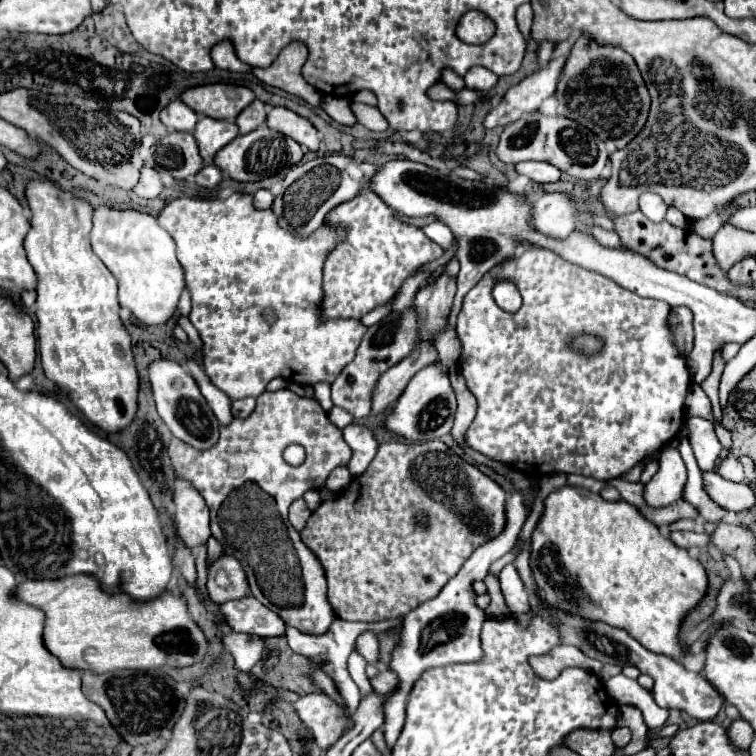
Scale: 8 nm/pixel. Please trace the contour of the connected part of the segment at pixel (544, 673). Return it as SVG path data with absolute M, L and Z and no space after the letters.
M558 645L546 655L534 655L530 657L530 665L534 671L538 671L540 677L558 677L566 667L582 667L594 675L598 675L602 669L600 661L586 657L578 647L570 645Z

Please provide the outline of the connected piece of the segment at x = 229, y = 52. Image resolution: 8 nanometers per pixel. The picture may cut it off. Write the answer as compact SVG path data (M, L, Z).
M224 39L220 43L214 45L212 49L212 61L218 69L228 69L228 71L238 71L238 73L250 73L252 67L242 63L236 55L234 55L234 45L230 43L230 39Z

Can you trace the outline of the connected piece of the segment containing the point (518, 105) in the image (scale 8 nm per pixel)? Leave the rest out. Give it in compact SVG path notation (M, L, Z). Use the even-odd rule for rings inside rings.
M566 57L554 59L548 69L540 69L530 77L522 79L518 85L510 87L502 97L500 105L494 111L490 111L488 117L484 119L484 127L486 129L494 129L498 125L504 127L514 123L518 117L526 113L538 111L542 101L556 91L556 83L564 67L564 61Z

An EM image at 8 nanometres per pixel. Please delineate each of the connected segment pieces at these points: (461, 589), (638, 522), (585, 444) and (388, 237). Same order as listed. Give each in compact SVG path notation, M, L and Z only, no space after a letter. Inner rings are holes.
M512 491L510 497L506 499L506 527L502 529L502 533L496 535L494 539L486 541L482 547L476 547L474 553L470 555L470 559L466 559L466 563L462 565L462 569L442 587L442 591L434 599L422 603L420 607L416 607L414 611L410 611L404 617L402 631L400 631L400 643L394 649L392 661L390 661L390 669L394 669L398 673L398 691L392 697L388 697L384 703L386 745L392 747L404 727L408 695L410 695L414 681L422 675L422 671L436 667L436 665L446 665L446 663L478 661L484 655L482 647L480 647L480 629L482 629L482 623L486 621L486 615L474 603L476 593L472 589L472 583L476 579L482 581L486 577L490 565L514 547L516 537L518 537L524 521L528 519L530 511L532 511L532 507L524 503L522 491Z
M564 485L556 491L552 491L546 499L544 499L544 511L540 515L540 521L536 523L536 529L532 531L532 555L530 555L530 567L532 567L532 575L538 583L538 587L546 593L546 601L558 605L562 611L568 611L568 613L574 613L574 615L582 615L586 619L598 619L598 621L604 621L608 625L614 625L614 627L622 627L626 629L634 639L638 639L646 649L654 651L654 653L662 653L662 655L668 655L668 657L682 657L682 647L678 643L678 629L680 629L680 621L684 617L684 613L688 613L688 609L696 607L700 603L700 599L704 597L704 591L706 591L706 585L708 585L708 579L706 579L706 571L702 567L702 563L698 559L692 559L688 555L686 549L680 549L676 547L668 537L664 537L658 527L648 521L634 505L626 503L626 501L606 501L602 499L600 495L588 491L588 489L582 489L582 487L572 487L572 485Z
M528 249L520 257L516 257L512 263L508 261L508 263L496 267L494 271L486 273L476 283L476 287L472 287L472 291L464 297L464 305L462 305L462 311L458 315L458 325L456 325L458 339L462 343L458 367L460 367L462 377L466 379L468 389L472 391L472 395L478 401L476 417L464 433L464 443L468 445L468 449L486 455L488 459L508 463L514 469L526 473L528 477L542 477L542 475L548 475L548 473L554 473L554 471L562 471L562 473L578 473L578 475L594 477L594 479L600 479L600 481L608 481L608 479L616 479L616 477L624 475L628 469L632 469L646 455L658 451L662 445L672 441L676 437L676 433L680 431L680 427L684 425L684 397L686 397L686 391L688 391L688 385L690 385L690 373L688 373L686 359L680 357L678 349L674 347L674 339L672 339L670 329L666 325L668 311L670 311L668 303L634 295L632 291L622 289L612 279L608 279L600 273L588 271L588 269L572 265L572 263L566 263L558 255L552 255L548 249ZM496 275L502 275L502 277L512 279L516 283L516 287L520 289L520 295L522 295L520 311L506 313L496 305L496 301L492 299L492 285L494 285ZM584 331L594 333L604 341L604 347L596 357L582 357L578 351L568 347L570 339L576 337L578 333L584 333Z
M372 191L358 193L354 199L334 207L326 215L324 225L328 225L332 229L342 227L346 231L344 241L340 241L324 261L324 295L326 297L324 297L322 311L324 311L326 317L354 317L354 319L360 319L362 315L370 313L372 309L388 303L394 297L394 293L398 291L398 287L402 285L402 281L410 275L410 271L416 271L416 267L422 267L424 263L436 261L444 253L444 251L440 251L440 245L436 245L434 241L430 241L422 233L422 229L402 223L398 219L396 211L386 207L386 203Z

